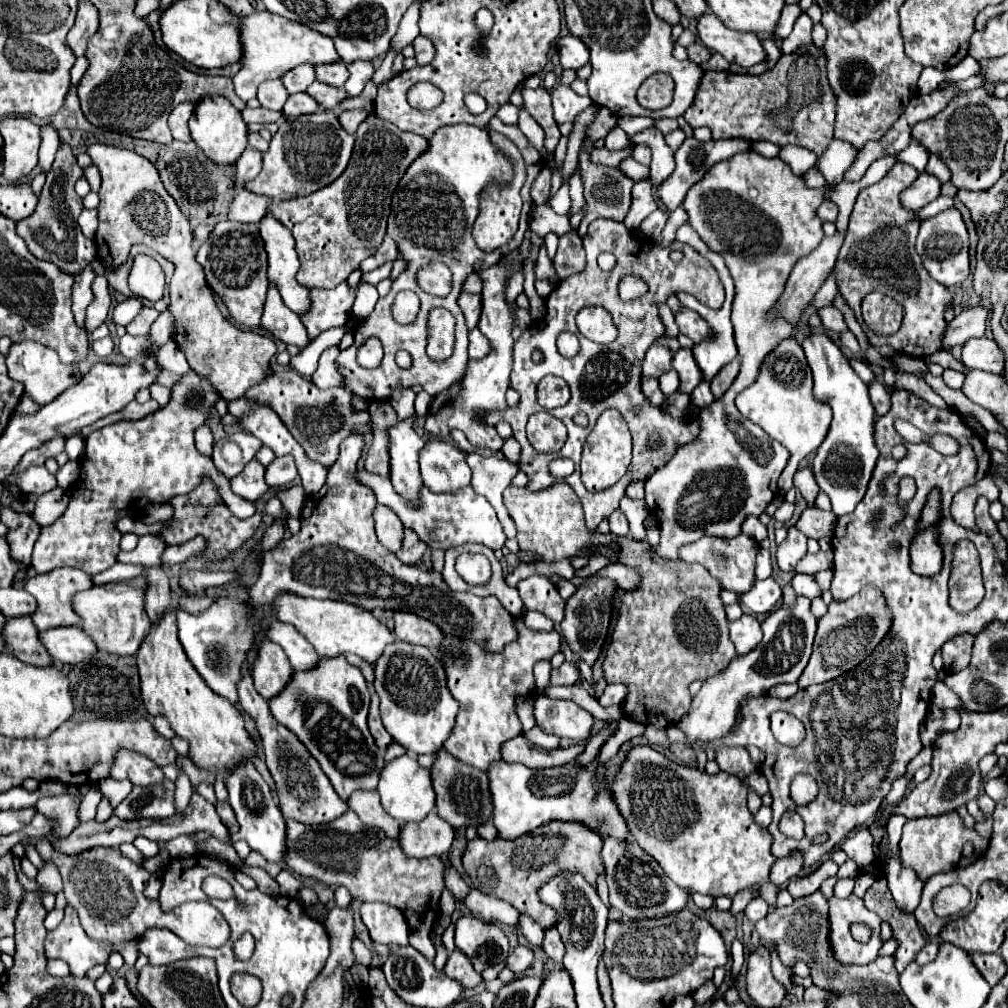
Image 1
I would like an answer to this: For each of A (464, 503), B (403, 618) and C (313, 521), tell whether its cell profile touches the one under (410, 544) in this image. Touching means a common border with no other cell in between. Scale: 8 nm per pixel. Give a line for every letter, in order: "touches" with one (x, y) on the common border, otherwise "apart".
A: touches (417, 535)
B: apart
C: touches (402, 562)

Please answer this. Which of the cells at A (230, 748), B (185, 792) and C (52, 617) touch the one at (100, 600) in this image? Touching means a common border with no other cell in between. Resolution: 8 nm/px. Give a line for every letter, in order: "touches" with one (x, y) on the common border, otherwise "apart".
A: touches (143, 639)
B: apart
C: touches (73, 605)

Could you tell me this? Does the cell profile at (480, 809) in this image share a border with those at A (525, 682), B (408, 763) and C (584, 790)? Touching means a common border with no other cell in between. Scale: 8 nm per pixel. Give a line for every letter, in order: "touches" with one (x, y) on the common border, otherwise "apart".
A: touches (462, 762)
B: touches (433, 789)
C: touches (490, 794)

